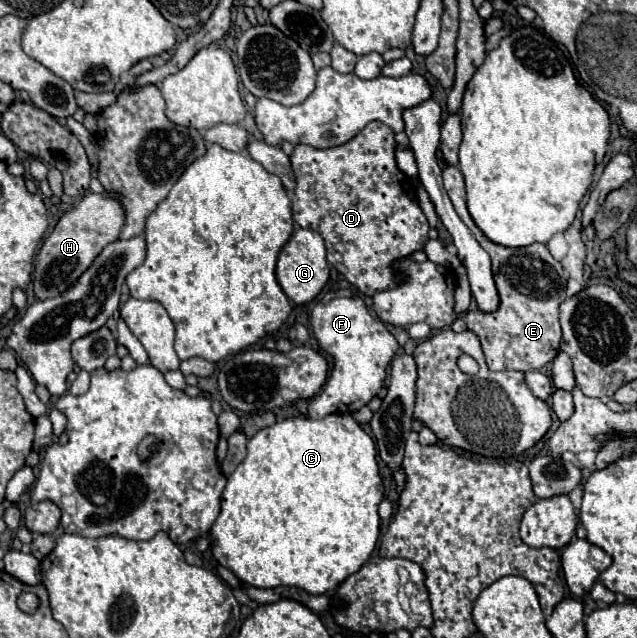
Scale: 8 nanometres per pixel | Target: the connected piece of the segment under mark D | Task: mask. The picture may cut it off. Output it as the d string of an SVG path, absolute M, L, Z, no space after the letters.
M372 121L344 145L314 149L300 143L290 155L296 177L292 195L294 221L322 235L328 263L368 297L394 289L404 281L394 271L394 263L420 251L430 231L418 205L416 189L410 177L398 169L394 153L394 131L384 123Z

